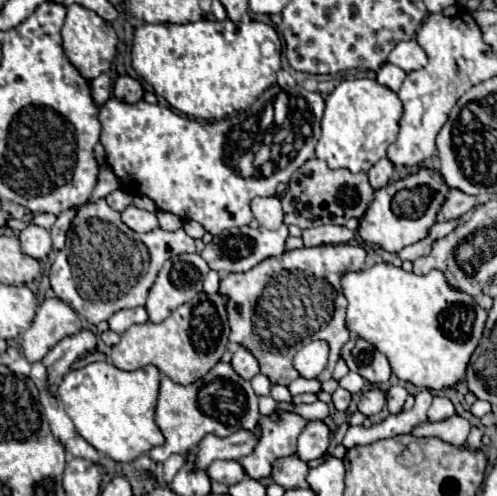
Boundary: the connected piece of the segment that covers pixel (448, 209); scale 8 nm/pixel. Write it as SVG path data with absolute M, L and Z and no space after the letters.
M452 189L438 214L438 220L450 220L450 218L464 216L470 210L474 210L476 204L478 204L478 200L470 198L470 194L462 194L462 190Z

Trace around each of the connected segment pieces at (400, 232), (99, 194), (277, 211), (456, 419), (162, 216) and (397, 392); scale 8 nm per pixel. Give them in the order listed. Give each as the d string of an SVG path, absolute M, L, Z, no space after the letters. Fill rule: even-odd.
M428 168L426 174L428 174L426 180L412 180L412 174L410 174L410 176L406 176L406 178L398 178L398 180L394 180L392 184L382 186L382 190L376 190L376 192L374 192L374 200L370 202L366 214L360 218L360 226L358 226L358 234L362 236L362 240L364 240L366 244L378 244L378 246L382 246L382 248L388 250L388 252L400 252L404 246L410 246L410 244L414 244L414 242L418 242L418 240L422 240L422 238L428 236L428 230L434 226L434 214L430 214L430 210L428 210L422 218L418 218L418 220L414 220L414 222L410 222L410 220L406 220L406 218L398 218L398 216L390 210L390 198L396 194L396 190L402 190L402 188L406 188L406 186L432 184L432 182L434 182L434 184L442 184L442 174L440 174L440 170Z
M100 166L100 174L98 174L98 184L90 196L90 202L96 202L98 198L106 198L106 196L118 188L121 188L119 179L115 176L110 166Z
M276 196L254 198L252 212L254 212L254 218L260 222L260 226L264 226L268 230L276 230L282 224L282 204Z
M450 416L440 422L420 424L418 428L412 430L414 436L438 436L456 446L462 446L466 442L468 432L470 432L470 422L462 416Z
M158 210L156 216L158 216L158 222L160 222L160 228L164 228L164 230L178 230L178 228L182 228L182 220L178 216L170 214L170 212Z
M394 384L394 386L390 386L390 390L386 392L386 398L388 398L390 414L398 414L408 398L408 392L406 392L406 388L402 388L400 384Z

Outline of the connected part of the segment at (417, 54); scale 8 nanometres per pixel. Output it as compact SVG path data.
M406 40L406 42L400 42L390 52L388 62L400 66L406 72L412 72L412 70L424 68L426 62L428 62L428 58L426 58L426 52L422 50L422 46L416 40Z

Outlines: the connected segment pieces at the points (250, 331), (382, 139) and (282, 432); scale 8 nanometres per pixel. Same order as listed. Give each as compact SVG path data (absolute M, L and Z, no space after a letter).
M354 244L314 246L266 258L266 262L242 274L228 274L220 282L220 292L230 298L226 306L232 328L230 340L246 346L256 356L260 372L266 374L272 384L284 386L300 376L292 366L292 358L300 346L314 338L326 340L330 358L320 378L332 378L340 350L350 338L346 330L346 296L342 294L340 280L346 272L364 270L366 258L368 252Z
M370 78L340 82L326 98L322 116L322 136L316 146L316 156L330 168L348 168L350 172L368 172L374 162L386 156L386 148L396 140L402 102L396 92Z
M284 412L282 416L276 416L276 414L262 416L260 420L262 434L260 434L258 446L250 456L240 460L246 474L256 480L270 476L270 468L272 468L270 464L276 458L294 454L296 438L304 428L304 424L306 420L294 412Z

